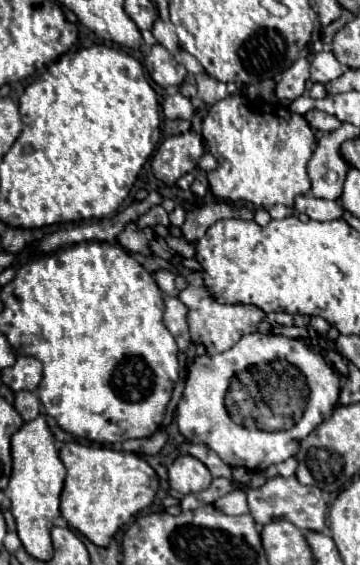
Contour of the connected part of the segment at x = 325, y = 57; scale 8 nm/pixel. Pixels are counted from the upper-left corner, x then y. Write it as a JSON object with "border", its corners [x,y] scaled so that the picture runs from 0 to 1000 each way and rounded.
{"border":[[[886,90],[864,112],[864,143],[869,147],[914,147],[925,140],[936,140],[953,129],[953,119],[942,115],[942,108],[931,104],[931,97],[919,90]]]}

